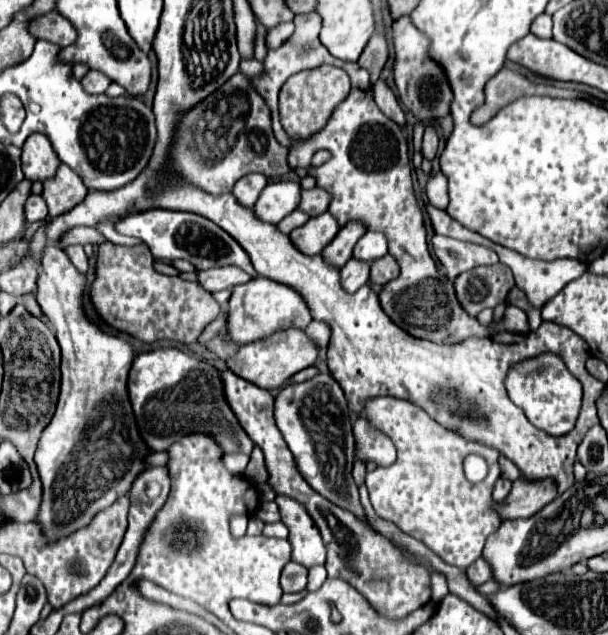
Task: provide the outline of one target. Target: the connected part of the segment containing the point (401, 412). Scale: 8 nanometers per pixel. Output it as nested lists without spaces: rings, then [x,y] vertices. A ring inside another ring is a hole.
[[[375,397],[375,399],[371,399],[365,407],[365,417],[369,419],[369,423],[373,427],[377,427],[385,435],[389,435],[393,445],[397,447],[397,461],[393,465],[389,465],[387,469],[379,467],[379,469],[367,473],[365,485],[367,485],[367,491],[369,491],[369,499],[375,507],[375,513],[379,517],[387,519],[387,521],[393,521],[403,533],[423,541],[445,563],[455,565],[459,569],[467,569],[473,561],[477,561],[481,557],[485,539],[501,523],[499,515],[493,511],[493,499],[491,499],[493,483],[501,475],[499,463],[497,463],[499,451],[493,449],[493,447],[485,447],[481,443],[469,441],[469,439],[465,439],[465,437],[461,437],[453,431],[447,431],[437,421],[433,421],[421,407],[417,407],[409,401],[395,399],[395,397]],[[471,453],[481,455],[489,465],[487,477],[479,483],[467,481],[467,477],[463,473],[463,459]]]

